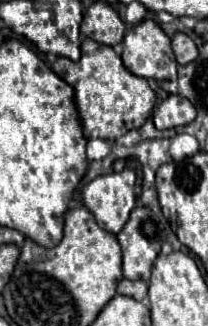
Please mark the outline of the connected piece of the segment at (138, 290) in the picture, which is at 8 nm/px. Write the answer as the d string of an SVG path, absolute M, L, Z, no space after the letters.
M122 279L118 283L118 293L132 297L132 299L144 299L148 295L148 285L144 281L130 281L130 279Z

